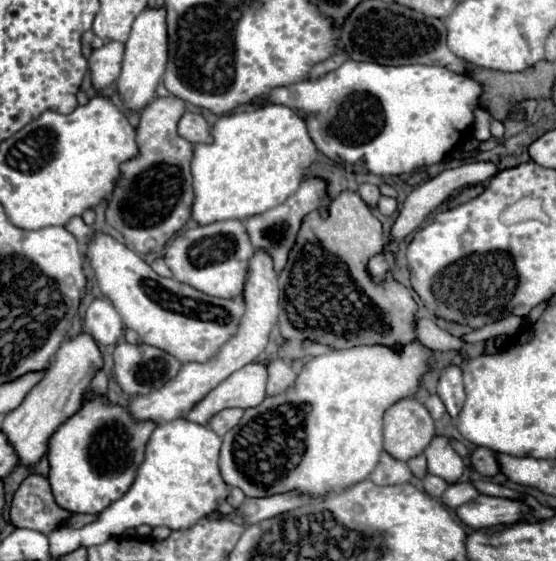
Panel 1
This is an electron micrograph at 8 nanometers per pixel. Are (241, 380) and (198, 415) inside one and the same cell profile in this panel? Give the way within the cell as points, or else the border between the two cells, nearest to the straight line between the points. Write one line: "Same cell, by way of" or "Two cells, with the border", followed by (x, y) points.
Same cell, by way of (209, 403)

